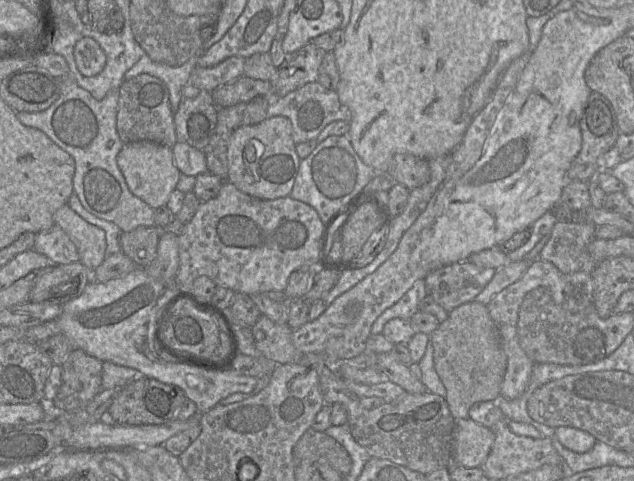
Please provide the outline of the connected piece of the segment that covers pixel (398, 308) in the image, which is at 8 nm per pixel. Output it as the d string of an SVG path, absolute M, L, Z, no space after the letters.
M423 279L417 280L413 286L394 305L386 309L372 324L371 334L382 333L386 322L391 319L410 319L418 309L421 300L426 296L425 282Z

